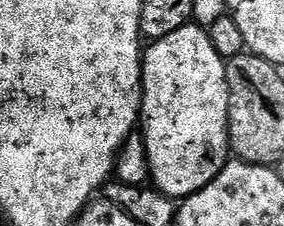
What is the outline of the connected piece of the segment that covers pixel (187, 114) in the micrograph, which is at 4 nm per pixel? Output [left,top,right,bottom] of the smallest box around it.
[140,25,228,201]

